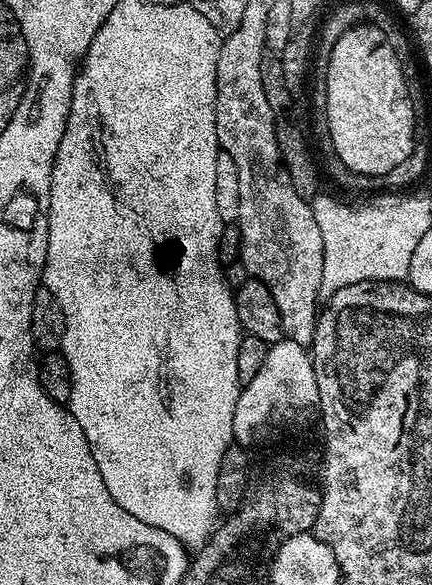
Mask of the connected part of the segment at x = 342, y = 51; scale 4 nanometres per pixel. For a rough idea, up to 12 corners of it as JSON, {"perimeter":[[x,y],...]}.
{"perimeter":[[355,23],[328,57],[340,161],[381,176],[413,153],[414,103],[390,39]]}

